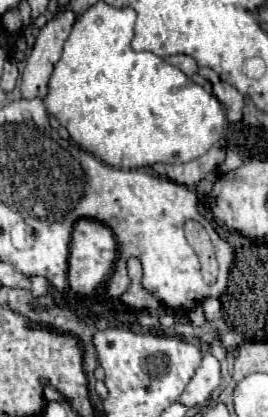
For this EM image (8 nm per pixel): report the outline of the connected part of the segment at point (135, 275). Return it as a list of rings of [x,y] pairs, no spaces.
[[[137,260],[127,264],[131,288],[121,296],[121,300],[133,308],[147,308],[149,312],[157,312],[161,308],[161,302],[141,286],[141,264]]]

